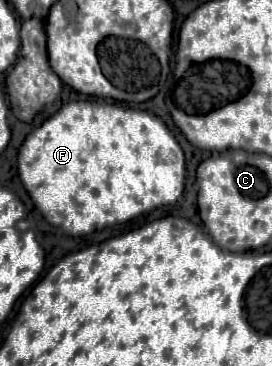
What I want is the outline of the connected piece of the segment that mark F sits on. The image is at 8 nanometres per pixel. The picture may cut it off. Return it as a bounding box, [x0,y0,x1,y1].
[17,100,185,236]

